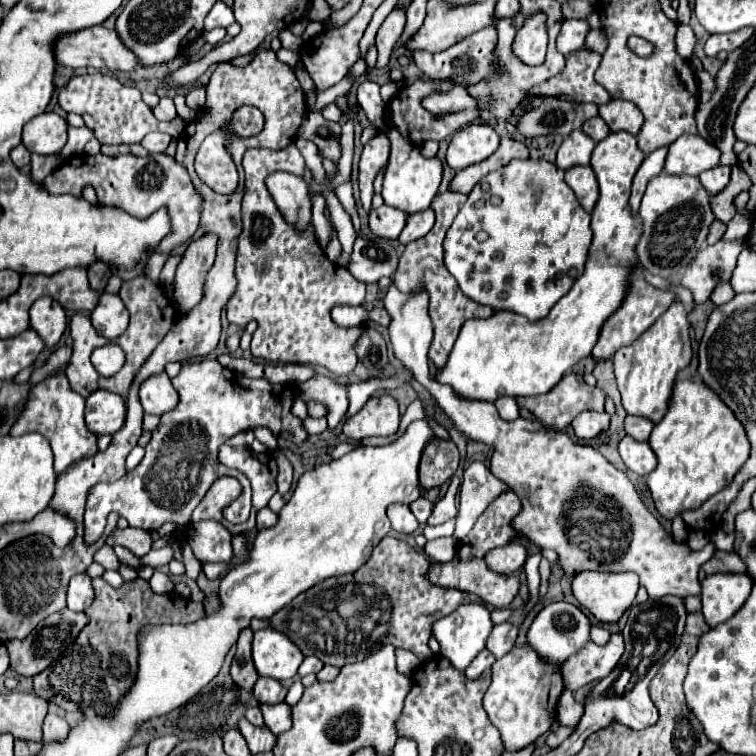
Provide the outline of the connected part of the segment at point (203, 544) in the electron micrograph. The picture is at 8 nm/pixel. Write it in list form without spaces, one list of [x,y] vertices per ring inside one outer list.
[[[201,521],[189,527],[189,545],[201,563],[229,561],[233,557],[231,533],[217,521]]]

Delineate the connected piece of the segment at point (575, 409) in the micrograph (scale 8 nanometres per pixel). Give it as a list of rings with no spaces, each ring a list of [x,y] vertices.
[[[569,373],[557,387],[545,395],[517,399],[521,407],[527,407],[539,421],[549,427],[565,429],[583,411],[603,411],[605,395],[595,387],[589,387],[581,375]]]

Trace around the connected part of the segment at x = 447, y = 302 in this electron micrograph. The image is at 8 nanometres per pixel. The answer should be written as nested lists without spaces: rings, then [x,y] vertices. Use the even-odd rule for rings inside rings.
[[[445,191],[445,193],[437,195],[437,199],[433,201],[433,211],[437,215],[437,221],[435,221],[433,229],[425,237],[421,237],[417,241],[411,241],[405,247],[405,251],[403,251],[401,259],[399,259],[399,269],[395,273],[397,289],[413,291],[415,287],[419,287],[423,283],[425,289],[431,295],[429,317],[433,321],[435,337],[433,337],[433,343],[431,343],[431,349],[429,349],[429,359],[435,363],[435,367],[445,365],[445,359],[447,359],[457,335],[459,335],[459,329],[467,319],[487,319],[487,317],[491,317],[491,313],[495,313],[491,307],[477,305],[469,297],[465,297],[461,293],[455,277],[447,271],[447,267],[443,263],[443,239],[445,239],[445,233],[447,233],[449,225],[453,223],[455,215],[459,213],[459,209],[461,209],[461,205],[465,201],[467,201],[465,195],[457,195],[457,193],[451,193],[451,191]]]

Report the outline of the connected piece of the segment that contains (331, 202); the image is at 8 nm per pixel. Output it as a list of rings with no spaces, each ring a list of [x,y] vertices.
[[[329,189],[329,197],[325,197],[327,201],[327,213],[331,223],[335,225],[337,237],[343,245],[343,255],[339,257],[339,265],[345,265],[345,259],[349,259],[349,251],[353,249],[353,239],[355,239],[355,229],[351,223],[351,217],[347,215],[347,211],[343,209],[341,201],[335,197],[335,193]]]

